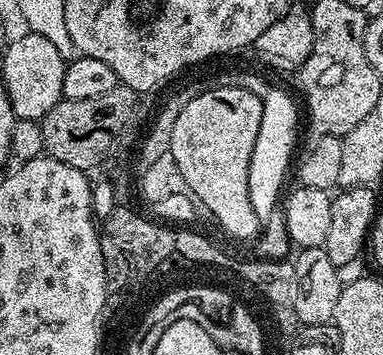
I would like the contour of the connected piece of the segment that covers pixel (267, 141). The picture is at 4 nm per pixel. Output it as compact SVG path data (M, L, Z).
M273 83L269 87L269 97L264 97L261 101L261 124L249 163L249 199L253 204L254 213L262 223L280 204L281 189L286 175L289 175L295 155L293 151L297 143L297 127L301 113L300 110L298 113L292 97Z

